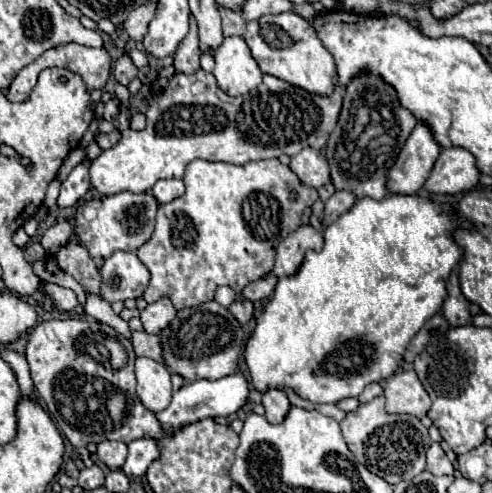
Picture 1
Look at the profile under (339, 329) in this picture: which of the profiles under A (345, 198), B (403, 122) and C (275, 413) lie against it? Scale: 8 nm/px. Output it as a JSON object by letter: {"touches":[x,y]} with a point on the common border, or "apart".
{"A":{"touches":[340,214]},"B":{"touches":[373,198]},"C":{"touches":[273,388]}}

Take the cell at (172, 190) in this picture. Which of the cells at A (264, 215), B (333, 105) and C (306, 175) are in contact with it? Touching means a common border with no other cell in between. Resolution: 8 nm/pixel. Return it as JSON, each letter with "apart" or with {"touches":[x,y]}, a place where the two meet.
{"A":{"touches":[178,196]},"B":{"touches":[164,178]},"C":"apart"}

